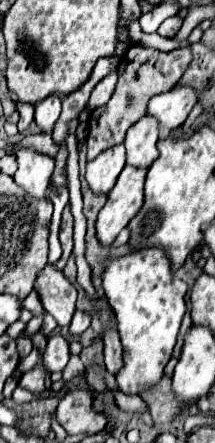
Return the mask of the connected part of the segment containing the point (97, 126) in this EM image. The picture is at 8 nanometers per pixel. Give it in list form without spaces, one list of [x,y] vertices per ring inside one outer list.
[[[130,46],[118,64],[118,84],[108,104],[96,108],[88,120],[88,160],[94,160],[106,148],[124,142],[126,130],[146,114],[146,104],[152,96],[172,90],[190,64],[190,48],[178,48],[174,52],[158,52],[152,48]]]

